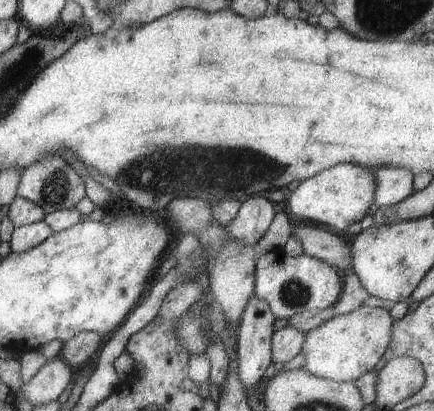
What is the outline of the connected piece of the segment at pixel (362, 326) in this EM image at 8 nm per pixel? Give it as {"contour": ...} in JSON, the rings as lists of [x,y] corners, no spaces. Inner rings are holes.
{"contour":[[[362,305],[348,314],[336,314],[304,334],[304,346],[300,352],[304,355],[302,368],[318,378],[355,382],[375,370],[390,345],[393,325],[392,316],[384,308]]]}

